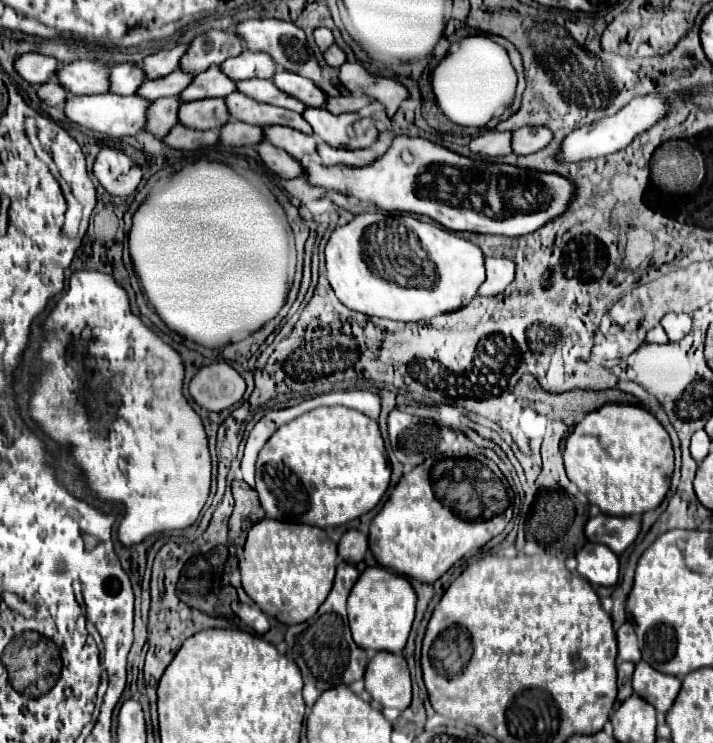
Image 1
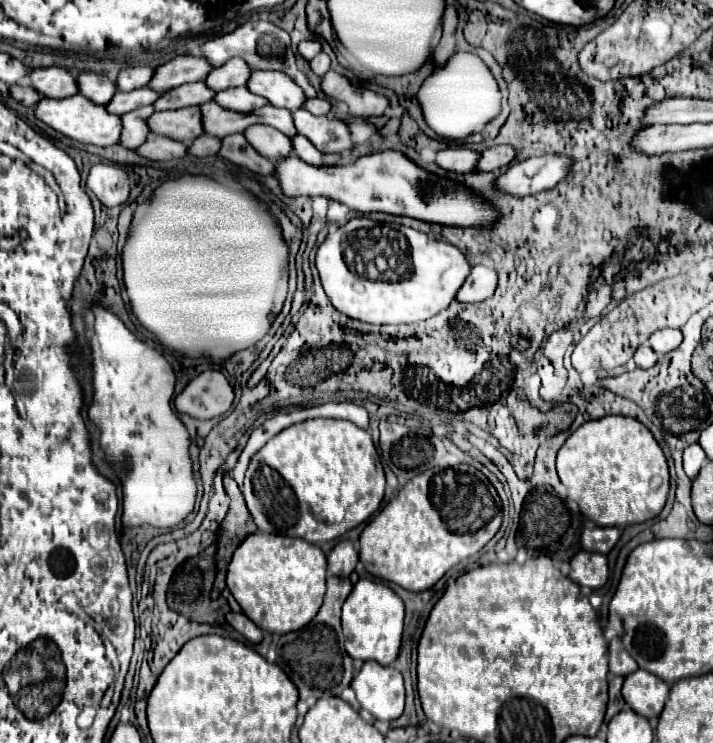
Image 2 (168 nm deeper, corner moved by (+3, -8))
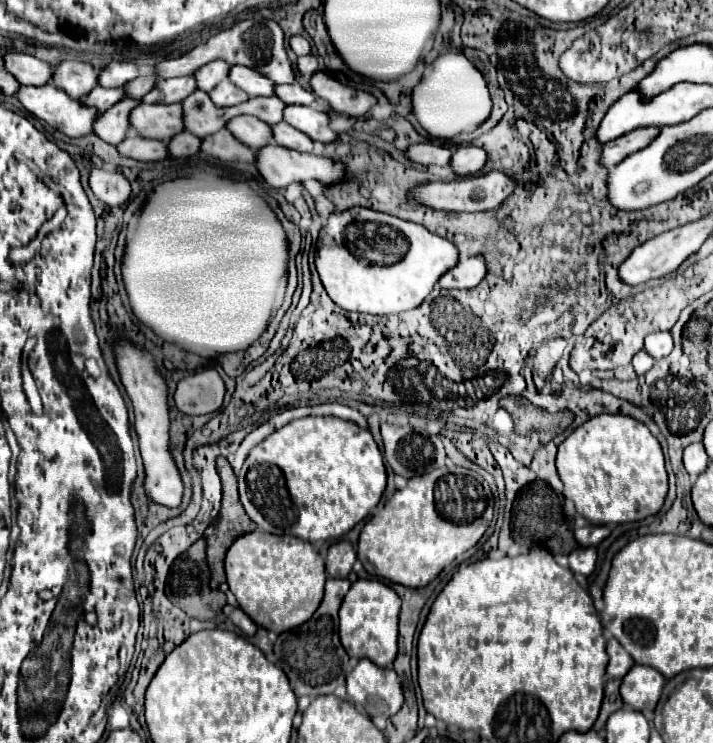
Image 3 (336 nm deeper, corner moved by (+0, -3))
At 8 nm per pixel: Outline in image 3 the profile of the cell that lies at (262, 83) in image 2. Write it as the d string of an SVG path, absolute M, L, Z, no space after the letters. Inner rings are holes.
M231 66L227 78L249 96L273 96L275 84L269 78L263 78L261 74L257 74L257 70L251 70L247 66Z

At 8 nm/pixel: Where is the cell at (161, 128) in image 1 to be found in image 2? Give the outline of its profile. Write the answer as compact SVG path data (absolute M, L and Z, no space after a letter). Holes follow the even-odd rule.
M140 107L136 111L130 111L128 115L122 115L124 119L124 135L120 143L128 149L138 149L148 135L152 133L148 127L148 117L154 113L154 107Z

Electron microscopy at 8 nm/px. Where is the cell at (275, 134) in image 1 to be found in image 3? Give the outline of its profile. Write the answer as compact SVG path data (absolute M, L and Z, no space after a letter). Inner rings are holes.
M251 116L231 118L227 122L227 130L251 150L259 150L259 146L265 146L271 142L271 128L259 118L251 118Z

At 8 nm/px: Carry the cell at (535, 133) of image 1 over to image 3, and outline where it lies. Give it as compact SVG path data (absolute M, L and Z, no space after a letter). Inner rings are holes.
M459 146L451 156L451 170L457 176L471 176L485 166L487 154L475 146Z

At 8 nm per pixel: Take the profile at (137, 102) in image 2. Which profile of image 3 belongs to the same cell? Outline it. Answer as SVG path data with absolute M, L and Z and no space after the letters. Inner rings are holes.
M95 86L85 98L81 98L81 104L95 108L97 112L103 112L107 108L111 108L115 102L119 102L119 98L123 98L123 90L103 90L101 86Z

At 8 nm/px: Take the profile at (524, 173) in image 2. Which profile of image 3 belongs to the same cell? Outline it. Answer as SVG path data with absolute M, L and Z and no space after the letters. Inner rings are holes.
M487 172L483 176L465 176L451 182L423 182L417 184L415 190L409 192L415 202L421 206L433 208L433 210L445 210L445 212L481 212L481 210L493 210L503 202L503 198L513 194L513 182L503 172Z

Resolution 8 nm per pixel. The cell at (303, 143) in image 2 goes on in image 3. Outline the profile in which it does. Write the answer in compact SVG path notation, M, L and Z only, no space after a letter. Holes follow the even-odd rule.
M285 122L273 124L271 132L273 132L273 142L275 144L281 144L281 146L297 150L297 152L313 152L311 138L307 138L299 130L293 130L293 126L287 126Z

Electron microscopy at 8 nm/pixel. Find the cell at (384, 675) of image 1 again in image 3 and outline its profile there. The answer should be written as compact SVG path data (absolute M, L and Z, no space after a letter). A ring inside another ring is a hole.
M359 660L347 676L347 694L353 702L367 710L381 712L385 718L399 712L403 704L403 690L393 668L379 670L379 666Z

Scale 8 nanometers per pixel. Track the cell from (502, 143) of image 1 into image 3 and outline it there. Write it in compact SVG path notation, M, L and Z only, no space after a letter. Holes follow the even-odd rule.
M421 142L421 144L413 144L405 150L405 156L415 162L415 164L421 164L421 166L429 166L429 164L435 164L435 166L449 166L449 160L451 160L451 150L449 148L443 148L441 144L433 144L433 142Z

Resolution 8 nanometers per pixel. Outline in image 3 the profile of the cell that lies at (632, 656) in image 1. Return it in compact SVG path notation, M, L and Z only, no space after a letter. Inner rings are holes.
M615 638L607 642L607 654L607 678L623 678L631 670L633 658L627 654L627 650L623 650L623 646L619 646L619 642L615 642Z

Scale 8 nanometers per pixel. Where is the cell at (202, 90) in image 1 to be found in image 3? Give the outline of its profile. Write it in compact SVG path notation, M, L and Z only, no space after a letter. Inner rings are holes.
M193 76L165 78L165 80L155 82L153 90L143 96L143 102L149 102L149 104L173 104L177 100L181 102L183 98L187 98L187 94L191 94L193 90L195 90Z

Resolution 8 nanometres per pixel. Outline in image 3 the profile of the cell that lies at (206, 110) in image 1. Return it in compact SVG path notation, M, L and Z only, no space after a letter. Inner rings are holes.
M137 104L129 114L129 124L139 132L143 138L151 140L163 140L173 138L183 130L183 118L181 118L179 104Z

